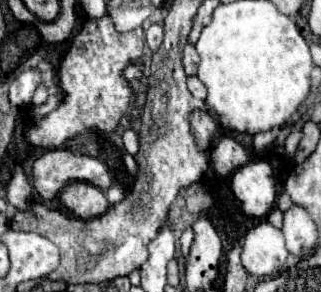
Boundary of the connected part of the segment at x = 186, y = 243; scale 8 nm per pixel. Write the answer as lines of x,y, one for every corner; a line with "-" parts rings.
189,226
189,228
185,228
185,230
183,230
183,234
181,234
181,238
179,238
179,242
181,242
181,254
183,254
183,258
189,258
189,250
191,250
191,244
193,244
193,240
195,240
195,230

